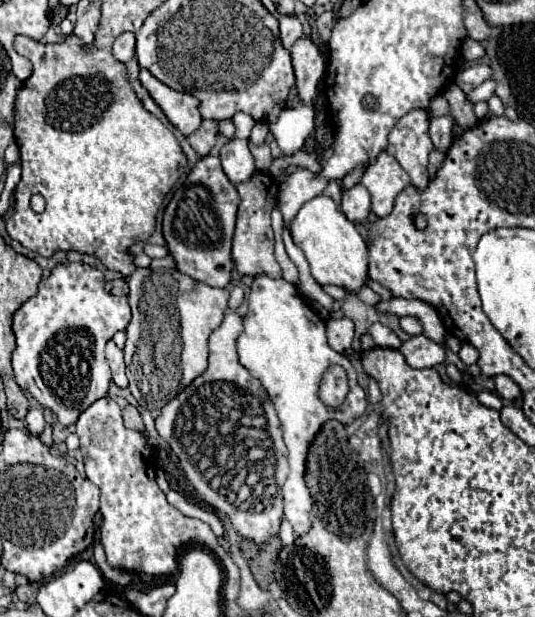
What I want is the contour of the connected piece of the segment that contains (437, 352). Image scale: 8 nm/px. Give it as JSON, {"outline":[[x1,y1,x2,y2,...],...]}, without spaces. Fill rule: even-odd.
{"outline":[[412,336,408,342,400,346,400,352,404,354,406,362,412,368,432,368,440,362,444,362,444,348,440,344,434,344,426,336]]}

